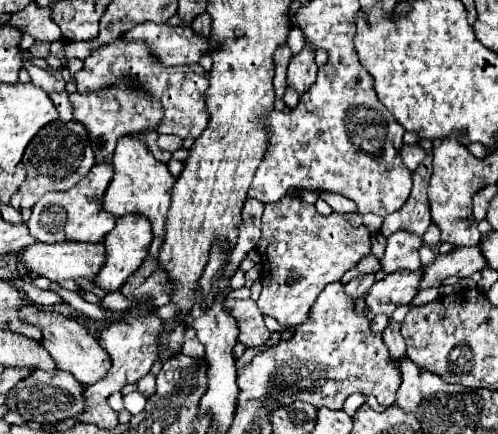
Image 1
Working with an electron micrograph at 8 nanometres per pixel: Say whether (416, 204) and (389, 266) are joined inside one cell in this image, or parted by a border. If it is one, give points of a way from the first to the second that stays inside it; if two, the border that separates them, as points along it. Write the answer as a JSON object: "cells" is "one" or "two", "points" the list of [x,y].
{"cells":"two","points":[[387,239],[392,234],[397,233],[397,231],[412,233],[415,234],[417,237],[423,237]]}

